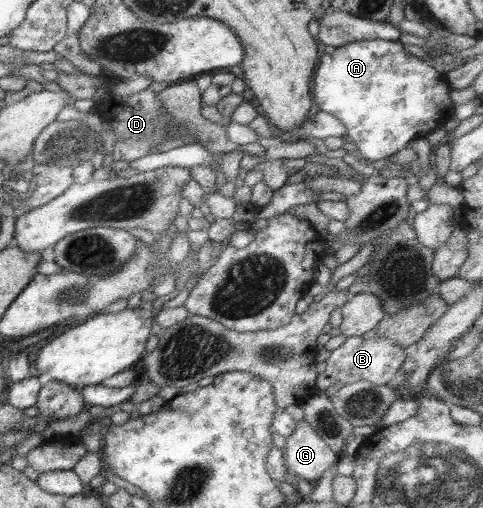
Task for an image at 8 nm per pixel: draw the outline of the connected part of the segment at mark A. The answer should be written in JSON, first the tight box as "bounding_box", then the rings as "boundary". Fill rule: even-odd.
{"bounding_box":[311,39,454,160],"boundary":[[[385,39],[356,40],[340,47],[327,49],[314,72],[314,87],[311,96],[319,111],[332,114],[344,125],[346,137],[356,145],[356,155],[365,160],[382,160],[406,148],[411,140],[424,138],[454,115],[454,104],[450,100],[450,87],[445,74],[439,73],[418,57],[403,49],[399,41]]]}

